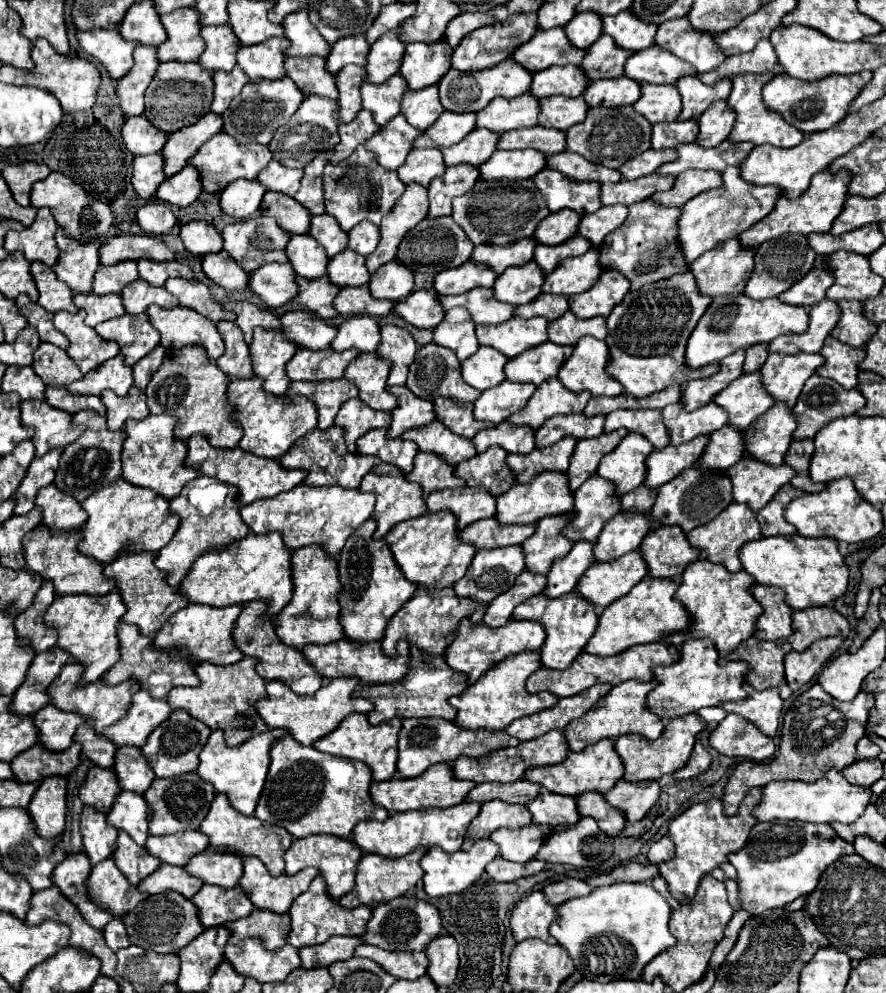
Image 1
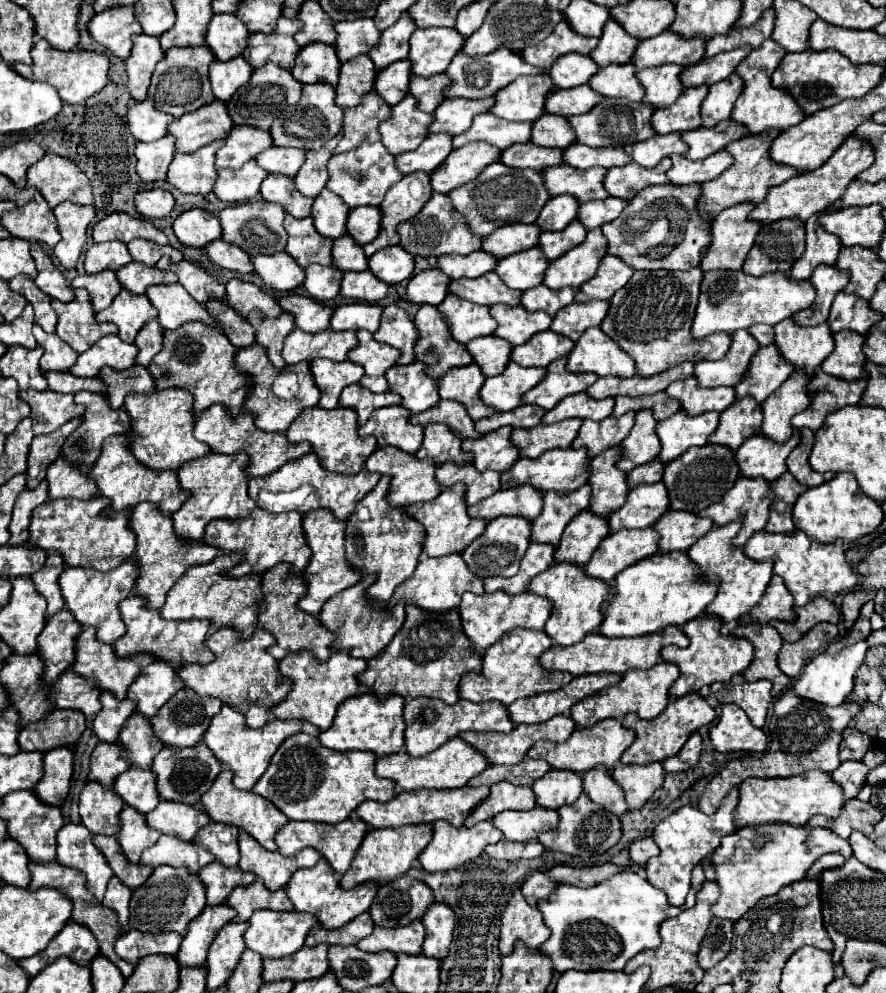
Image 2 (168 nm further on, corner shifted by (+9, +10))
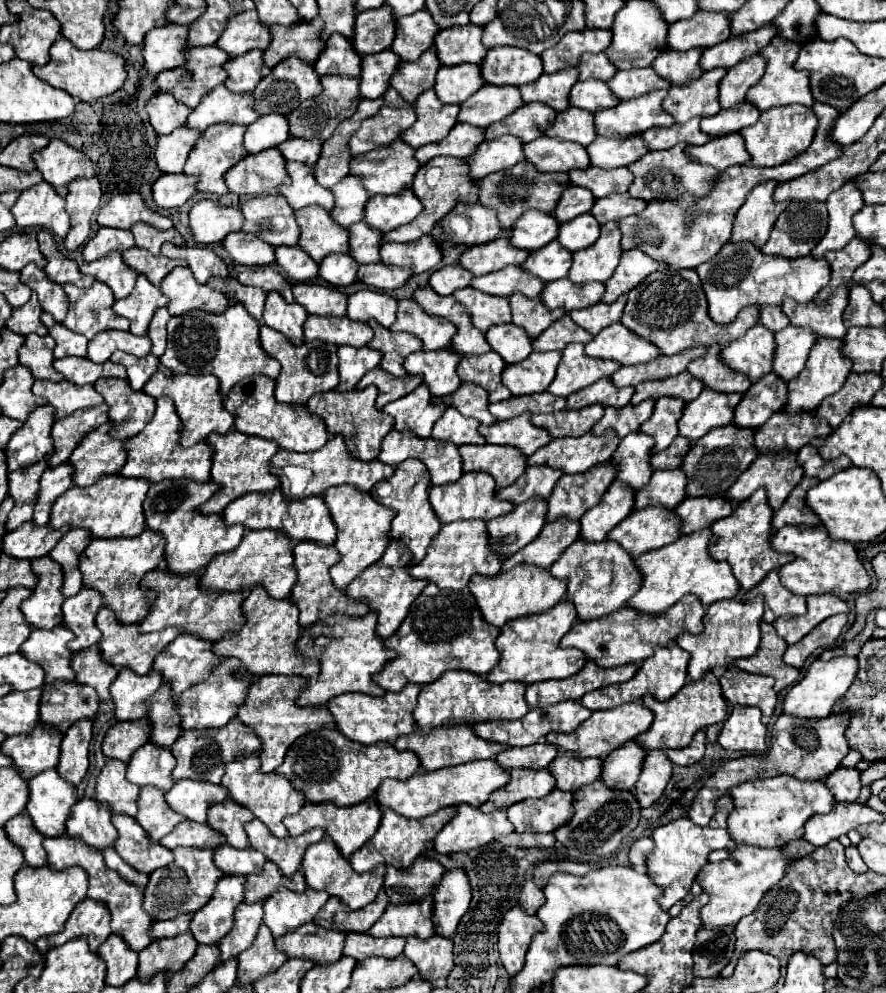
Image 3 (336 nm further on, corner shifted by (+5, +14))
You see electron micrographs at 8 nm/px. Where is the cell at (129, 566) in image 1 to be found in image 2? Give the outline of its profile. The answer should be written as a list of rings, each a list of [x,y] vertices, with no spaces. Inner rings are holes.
[[[139,503],[137,507],[133,507],[129,517],[129,529],[135,533],[135,539],[137,539],[135,561],[139,567],[139,577],[135,581],[135,595],[147,601],[147,609],[161,609],[165,603],[167,591],[179,581],[183,573],[187,573],[187,569],[209,563],[219,555],[219,549],[211,545],[205,545],[205,543],[187,545],[179,541],[173,533],[171,515],[159,513],[151,503]]]

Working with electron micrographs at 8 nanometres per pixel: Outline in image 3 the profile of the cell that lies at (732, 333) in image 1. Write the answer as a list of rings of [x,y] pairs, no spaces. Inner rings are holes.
[[[727,243],[707,263],[695,269],[701,277],[703,291],[709,301],[709,315],[715,323],[731,323],[737,313],[747,305],[781,305],[785,297],[793,297],[797,303],[809,303],[829,283],[831,267],[825,259],[811,255],[799,259],[785,259],[775,255],[763,255],[751,243]]]

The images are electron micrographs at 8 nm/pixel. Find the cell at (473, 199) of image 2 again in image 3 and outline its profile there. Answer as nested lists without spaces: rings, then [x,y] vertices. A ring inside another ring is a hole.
[[[529,161],[515,165],[507,171],[493,173],[485,179],[479,179],[479,203],[499,211],[499,221],[503,229],[511,229],[515,221],[529,209],[539,209],[543,213],[553,213],[559,197],[569,187],[567,173],[543,173],[537,171]]]

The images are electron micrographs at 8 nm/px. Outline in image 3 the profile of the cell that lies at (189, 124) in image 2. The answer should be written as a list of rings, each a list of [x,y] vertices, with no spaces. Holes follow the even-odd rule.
[[[225,85],[215,87],[215,91],[207,93],[197,105],[187,121],[187,127],[205,131],[209,125],[215,123],[243,123],[251,125],[259,119],[259,113],[251,109],[253,105],[251,93],[233,93]]]

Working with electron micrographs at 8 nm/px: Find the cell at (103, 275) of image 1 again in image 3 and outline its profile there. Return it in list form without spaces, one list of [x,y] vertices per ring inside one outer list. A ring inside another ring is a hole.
[[[101,227],[95,237],[87,241],[83,247],[83,259],[85,261],[95,261],[111,251],[125,251],[131,249],[133,243],[133,233],[123,231],[123,229],[113,229],[113,227]]]

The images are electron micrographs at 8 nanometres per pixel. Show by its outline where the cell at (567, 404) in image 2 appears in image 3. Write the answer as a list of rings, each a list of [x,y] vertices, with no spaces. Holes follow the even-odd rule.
[[[603,379],[587,389],[579,389],[579,393],[571,393],[571,397],[567,397],[567,409],[583,409],[587,405],[593,403],[603,403],[605,407],[623,407],[631,401],[635,389],[619,389],[615,385],[611,385],[611,379]]]

